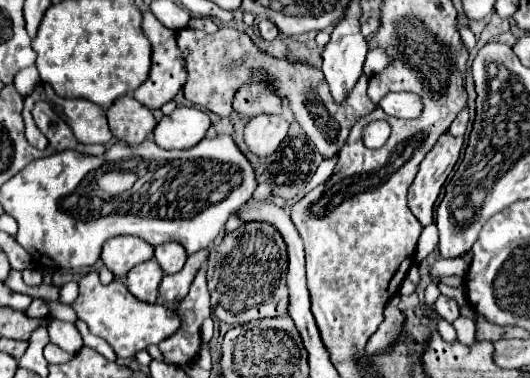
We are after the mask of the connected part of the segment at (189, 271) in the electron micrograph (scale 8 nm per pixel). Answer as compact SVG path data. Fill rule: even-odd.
M204 249L202 253L190 255L188 261L186 261L186 265L184 265L184 269L182 269L180 273L164 275L164 277L162 277L160 297L162 297L166 303L180 303L180 301L188 295L190 281L194 279L196 269L206 261L206 255L208 255L208 249Z

